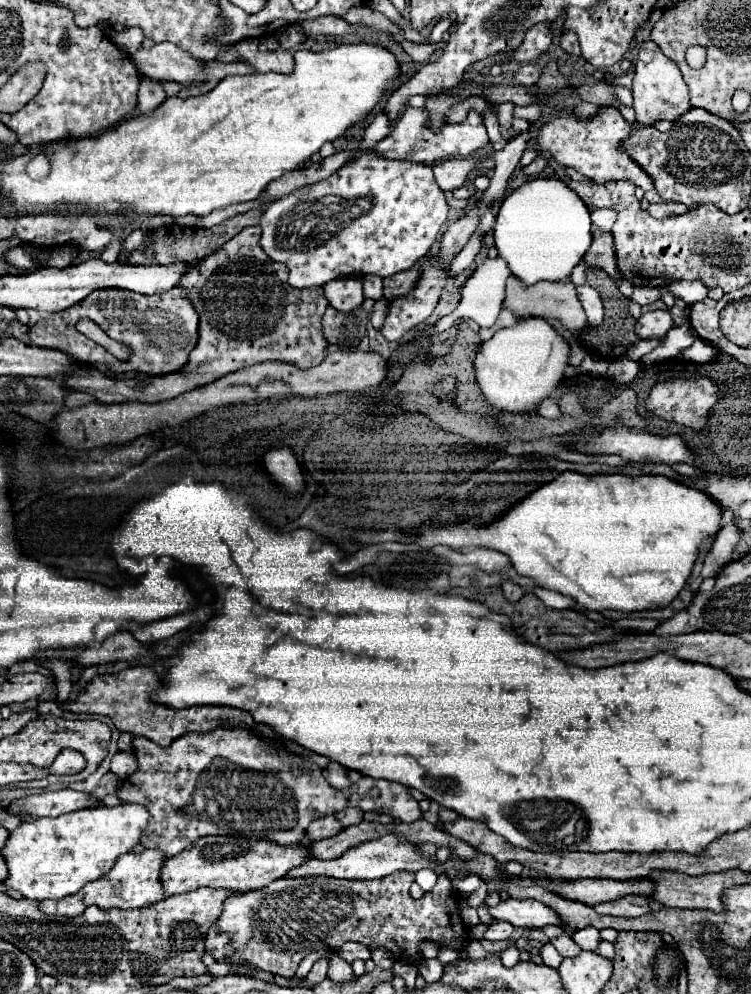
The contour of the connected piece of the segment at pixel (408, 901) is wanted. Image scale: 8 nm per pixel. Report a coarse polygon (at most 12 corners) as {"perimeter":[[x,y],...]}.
{"perimeter":[[300,876],[226,898],[216,962],[294,976],[318,946],[466,946],[446,876]]}

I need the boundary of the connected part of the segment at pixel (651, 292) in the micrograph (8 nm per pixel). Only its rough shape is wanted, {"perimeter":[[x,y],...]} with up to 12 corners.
{"perimeter":[[634,288],[632,300],[654,304],[660,300],[660,288]]}

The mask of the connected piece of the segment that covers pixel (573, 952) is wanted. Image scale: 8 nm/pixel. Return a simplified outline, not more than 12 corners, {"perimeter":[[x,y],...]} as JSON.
{"perimeter":[[568,934],[550,938],[560,956],[578,956],[582,948]]}

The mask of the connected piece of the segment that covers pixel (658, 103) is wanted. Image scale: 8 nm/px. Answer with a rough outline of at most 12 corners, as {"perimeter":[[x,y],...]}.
{"perimeter":[[640,48],[632,86],[636,124],[690,110],[678,66]]}

